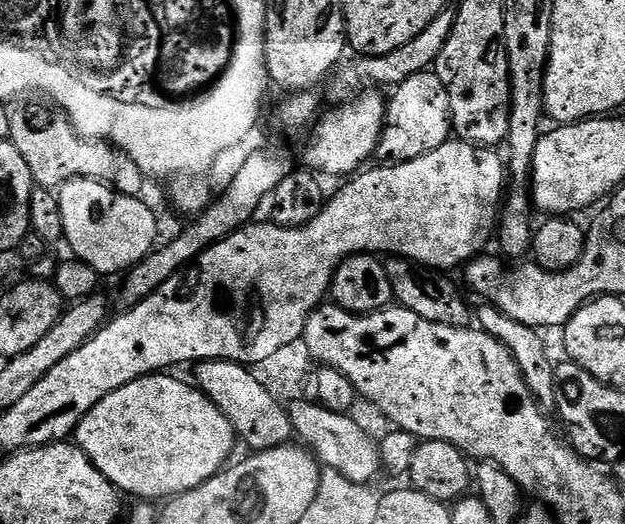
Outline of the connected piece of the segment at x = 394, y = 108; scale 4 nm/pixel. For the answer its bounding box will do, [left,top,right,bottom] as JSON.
[376,72,453,164]

